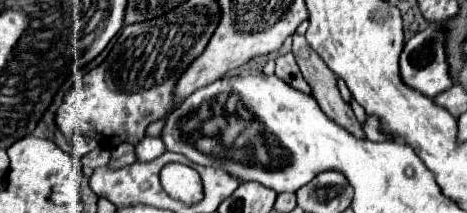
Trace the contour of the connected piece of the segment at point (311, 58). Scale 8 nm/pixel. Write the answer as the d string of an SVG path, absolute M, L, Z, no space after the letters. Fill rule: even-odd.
M294 35L292 53L296 57L296 63L306 79L306 83L312 89L314 99L322 107L330 119L336 119L338 125L346 127L350 133L364 137L364 131L350 109L350 105L340 97L340 91L336 87L336 75L326 67L326 63L312 51L312 47L306 43L302 35Z

